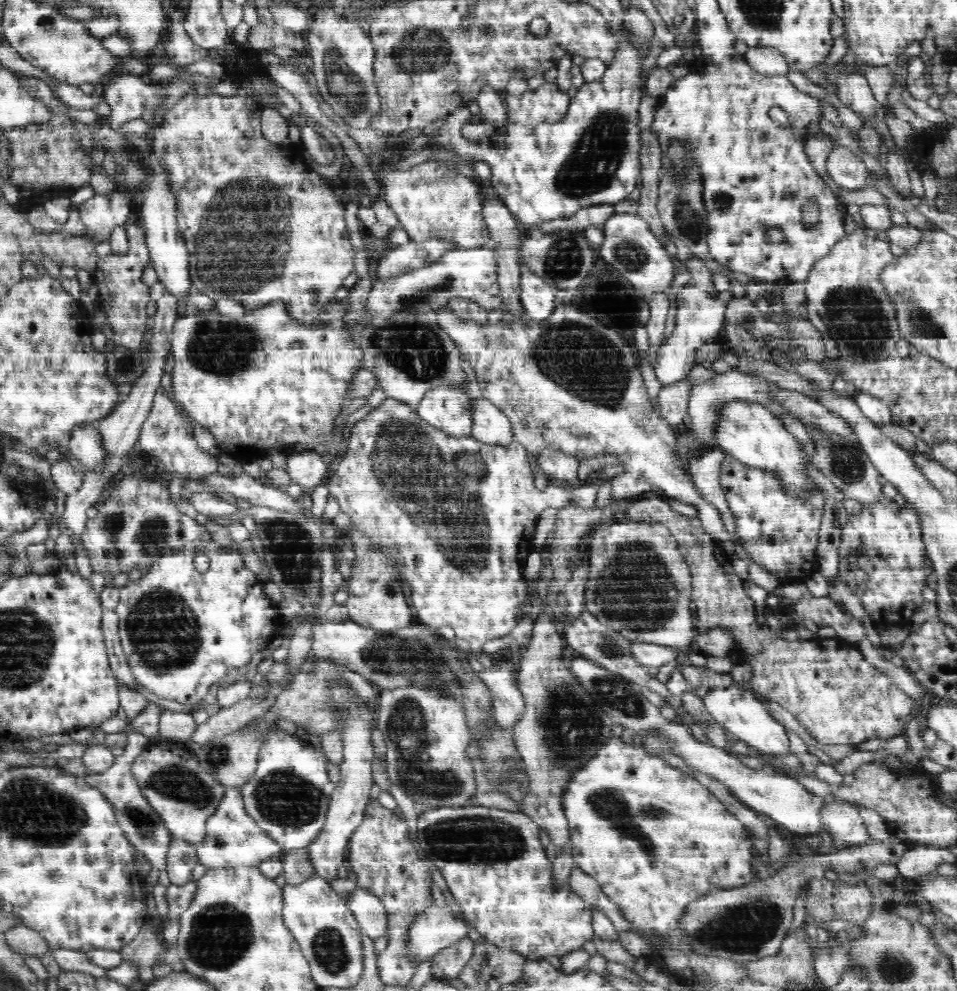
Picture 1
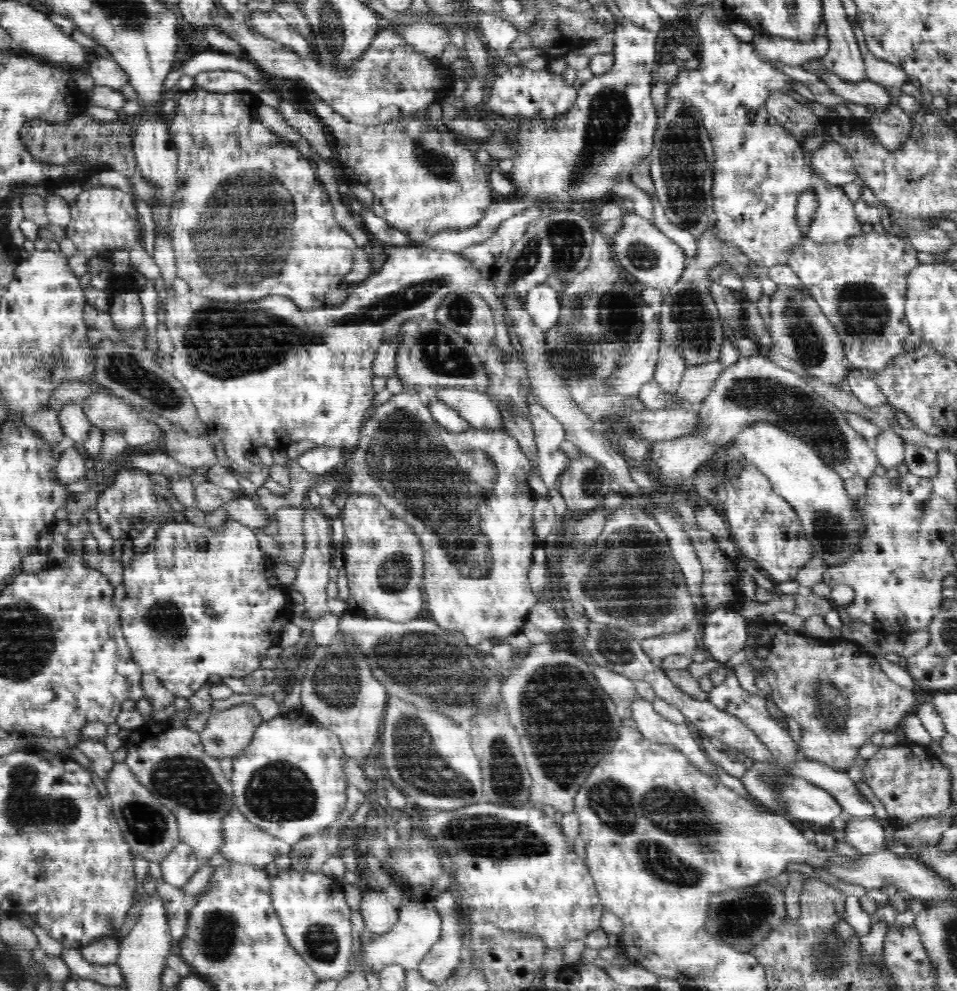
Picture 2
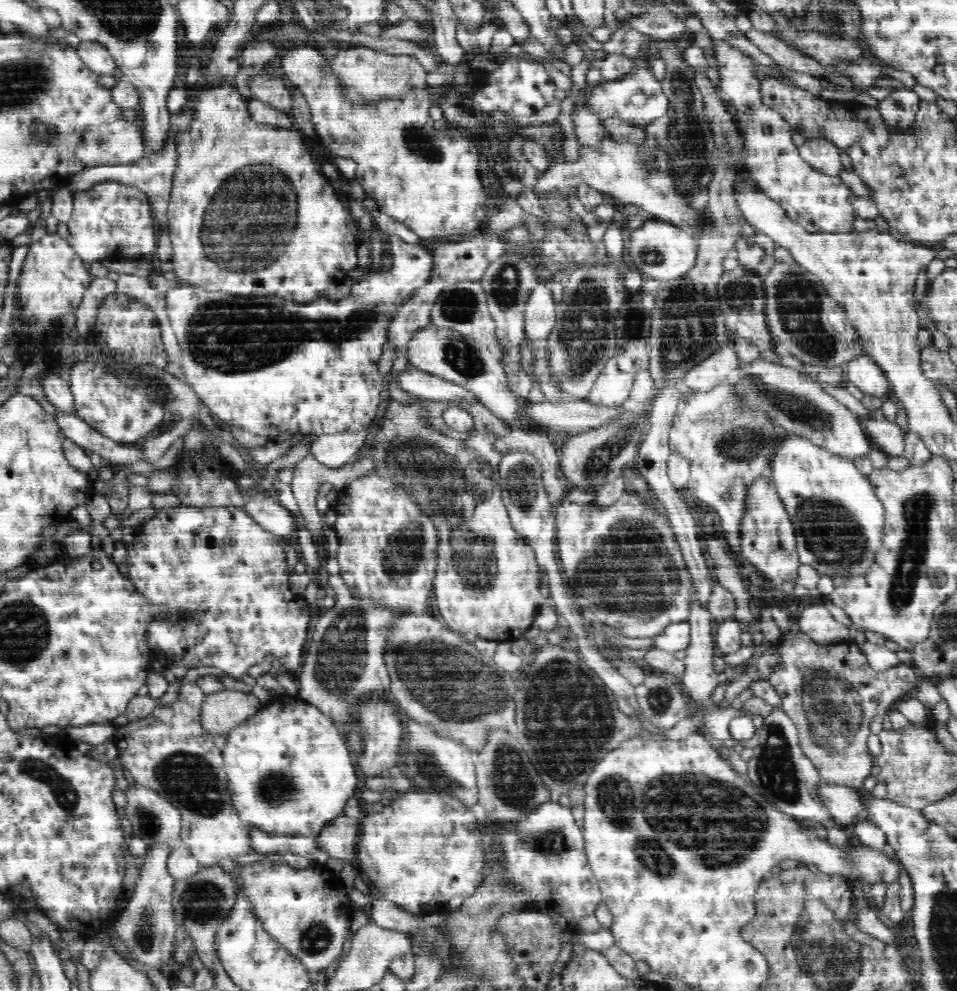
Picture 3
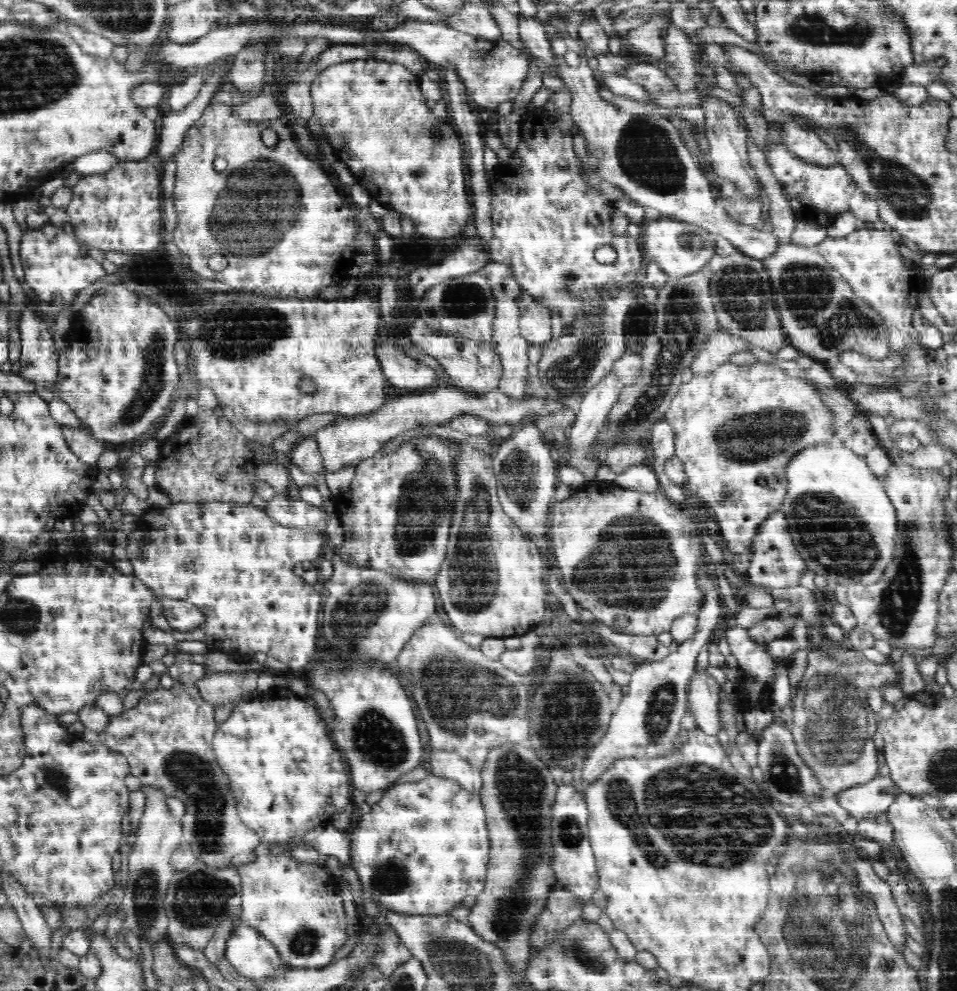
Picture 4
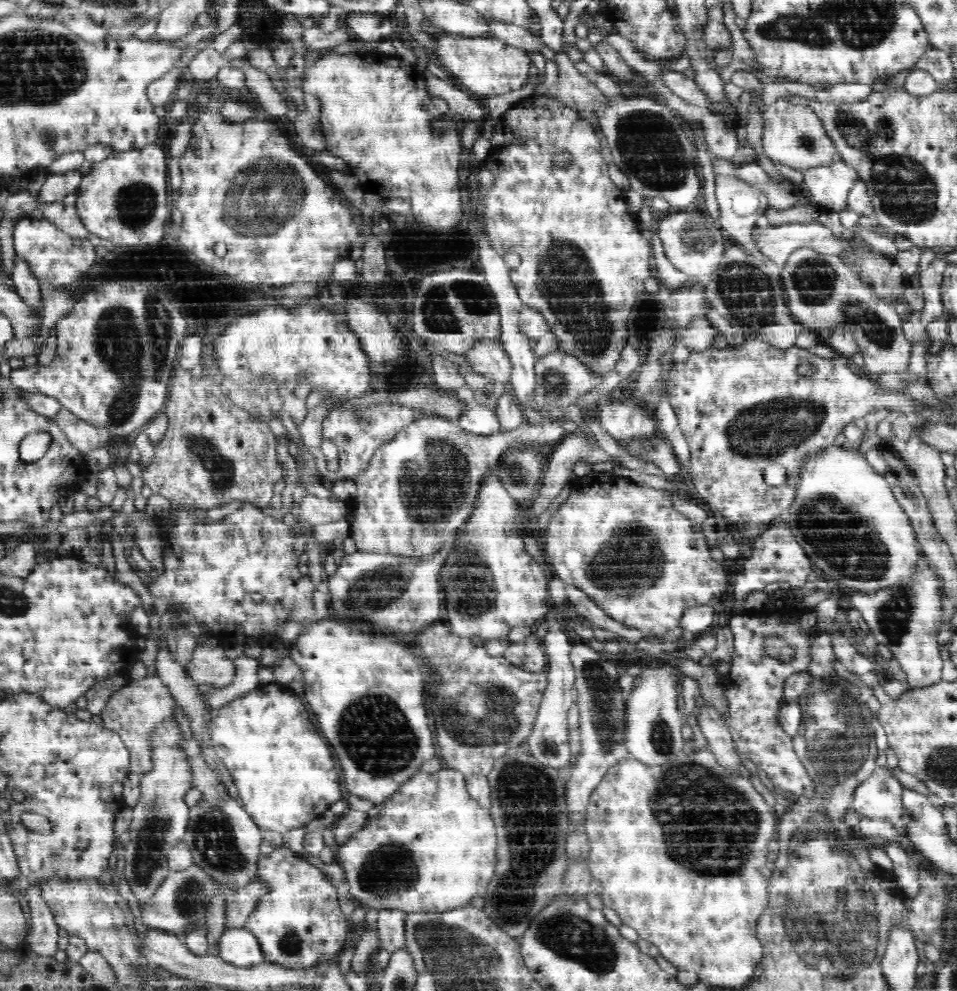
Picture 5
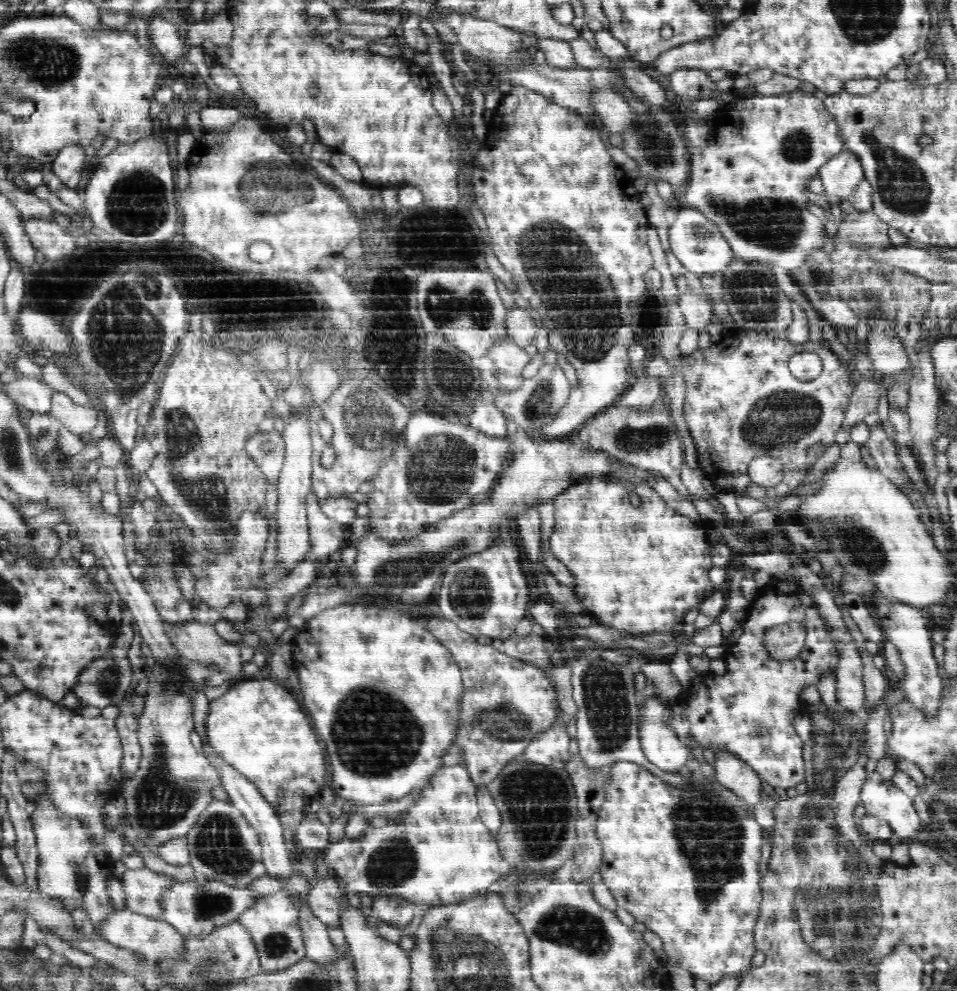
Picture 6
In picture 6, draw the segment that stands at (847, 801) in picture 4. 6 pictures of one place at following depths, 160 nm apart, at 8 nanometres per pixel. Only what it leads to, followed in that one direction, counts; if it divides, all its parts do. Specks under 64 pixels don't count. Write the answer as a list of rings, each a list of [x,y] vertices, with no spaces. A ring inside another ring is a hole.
[[[875,771],[869,774],[863,784],[860,801],[867,815],[886,820],[900,838],[914,836],[926,829],[918,817],[912,798],[898,789],[892,779],[882,779]]]

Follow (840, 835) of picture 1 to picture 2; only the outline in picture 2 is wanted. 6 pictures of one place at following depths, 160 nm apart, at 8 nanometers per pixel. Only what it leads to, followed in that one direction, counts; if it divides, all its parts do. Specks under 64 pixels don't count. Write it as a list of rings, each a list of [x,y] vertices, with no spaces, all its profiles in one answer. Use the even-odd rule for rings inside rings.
[[[850,815],[843,831],[844,840],[860,853],[874,854],[884,849],[886,832],[878,818],[856,818]]]

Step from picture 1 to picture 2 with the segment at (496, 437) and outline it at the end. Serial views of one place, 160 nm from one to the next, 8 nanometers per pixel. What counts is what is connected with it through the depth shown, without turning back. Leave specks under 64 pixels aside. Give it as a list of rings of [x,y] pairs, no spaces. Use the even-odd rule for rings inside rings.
[[[434,388],[426,395],[440,398],[447,406],[454,408],[464,417],[471,428],[492,427],[493,430],[501,430],[502,424],[499,406],[487,397],[487,394],[475,389],[465,388]]]

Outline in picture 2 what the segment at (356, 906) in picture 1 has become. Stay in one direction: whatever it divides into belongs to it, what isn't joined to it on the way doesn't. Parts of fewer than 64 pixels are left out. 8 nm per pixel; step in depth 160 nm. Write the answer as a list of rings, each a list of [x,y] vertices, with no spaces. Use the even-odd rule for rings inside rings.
[[[381,892],[362,894],[360,912],[368,930],[374,934],[388,932],[399,917],[396,906]]]

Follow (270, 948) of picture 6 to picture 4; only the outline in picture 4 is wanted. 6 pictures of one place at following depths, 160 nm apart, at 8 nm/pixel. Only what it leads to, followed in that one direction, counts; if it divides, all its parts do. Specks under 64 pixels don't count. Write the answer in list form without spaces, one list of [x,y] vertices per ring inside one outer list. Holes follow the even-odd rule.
[[[290,853],[257,856],[251,862],[236,867],[242,882],[240,920],[258,930],[274,945],[275,952],[288,966],[293,968],[322,968],[328,966],[332,956],[346,944],[346,917],[342,902],[340,880],[332,876],[317,863],[298,862]]]

